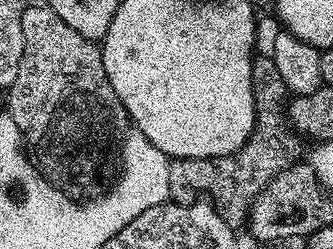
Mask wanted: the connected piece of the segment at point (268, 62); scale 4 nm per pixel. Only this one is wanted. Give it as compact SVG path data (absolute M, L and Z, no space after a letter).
M270 55L254 57L251 66L253 75L253 105L256 118L253 120L253 133L237 152L229 156L216 156L210 160L187 158L170 159L169 198L174 204L196 204L204 197L214 210L234 230L244 229L249 219L249 208L258 194L283 170L302 159L302 137L289 122L287 101L291 93L283 82L278 68Z

